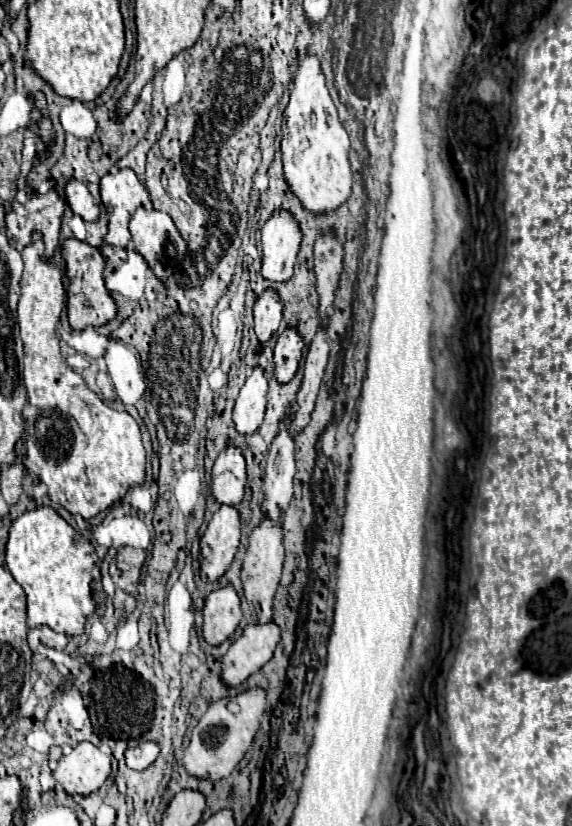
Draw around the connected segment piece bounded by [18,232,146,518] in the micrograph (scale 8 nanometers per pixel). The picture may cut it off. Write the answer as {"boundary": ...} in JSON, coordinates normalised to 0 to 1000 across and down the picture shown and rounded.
{"boundary":[[[66,281],[56,283],[56,293],[38,303],[42,332],[38,332],[38,358],[31,366],[31,395],[42,414],[42,467],[49,472],[49,484],[63,494],[63,501],[49,506],[45,513],[45,557],[42,564],[49,571],[70,579],[84,588],[84,600],[91,608],[108,610],[122,622],[140,622],[143,627],[161,627],[171,620],[185,617],[199,608],[213,605],[227,588],[252,584],[255,547],[248,540],[248,525],[241,511],[224,499],[206,499],[189,494],[133,453],[115,443],[98,407],[98,392],[112,373],[115,351],[112,332],[94,322],[91,315],[77,315],[77,293]]]}

